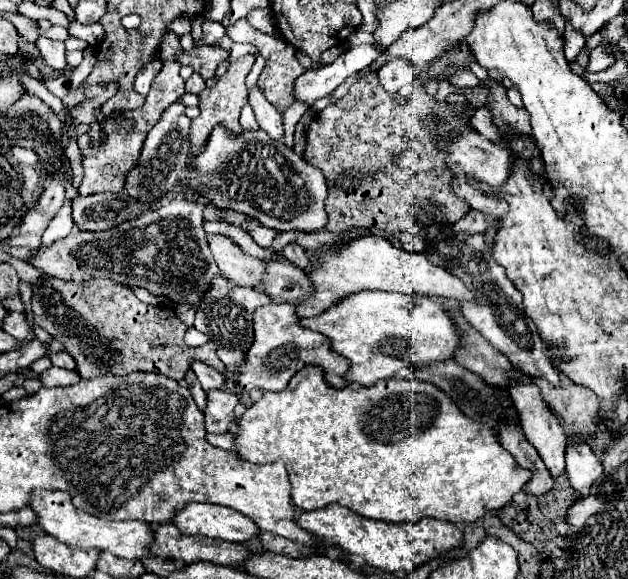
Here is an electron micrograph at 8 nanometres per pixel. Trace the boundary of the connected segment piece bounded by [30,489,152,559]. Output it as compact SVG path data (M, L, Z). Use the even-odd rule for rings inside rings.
M36 489L30 493L30 509L36 513L36 525L66 545L74 545L82 549L96 547L100 551L110 551L112 555L118 555L124 559L130 559L130 557L144 559L152 555L150 551L152 529L144 521L106 521L94 515L88 515L82 509L76 509L70 503L70 495L62 491L44 491L44 489Z

